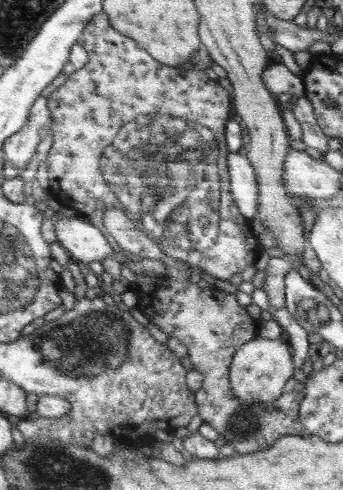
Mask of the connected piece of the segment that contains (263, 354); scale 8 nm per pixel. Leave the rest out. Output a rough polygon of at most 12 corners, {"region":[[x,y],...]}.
{"region":[[255,337],[235,352],[230,386],[247,406],[293,377],[289,345]]}

